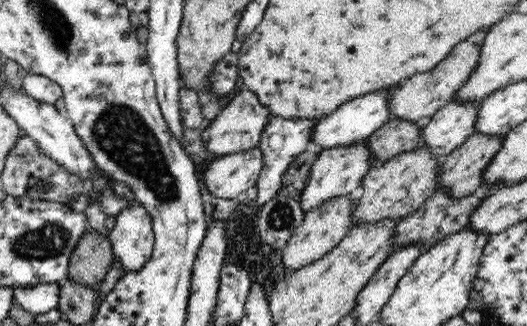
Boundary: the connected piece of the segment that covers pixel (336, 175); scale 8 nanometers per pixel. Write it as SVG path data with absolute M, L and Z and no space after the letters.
M366 140L349 144L348 147L328 148L316 152L317 157L309 172L306 186L300 193L300 206L306 214L312 208L319 207L325 199L335 199L336 196L349 195L353 189L359 187L365 174L372 168L374 153Z

